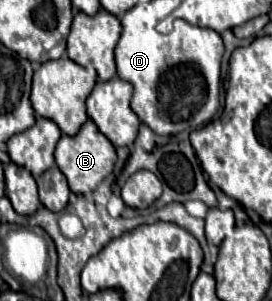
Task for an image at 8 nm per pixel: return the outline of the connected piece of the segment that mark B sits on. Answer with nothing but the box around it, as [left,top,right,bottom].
[55,119,117,195]

